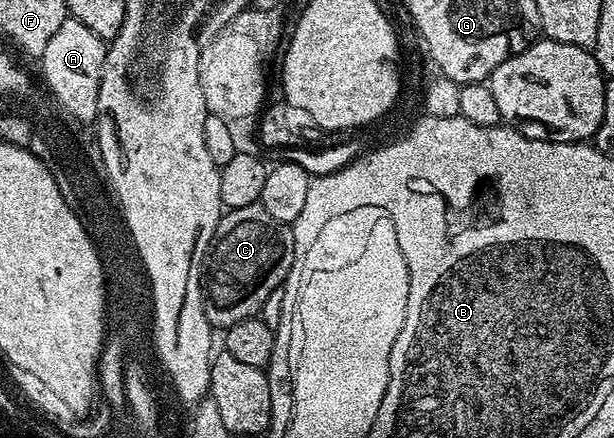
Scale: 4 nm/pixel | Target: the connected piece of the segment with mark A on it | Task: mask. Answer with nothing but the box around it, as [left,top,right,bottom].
[41,18,107,116]

